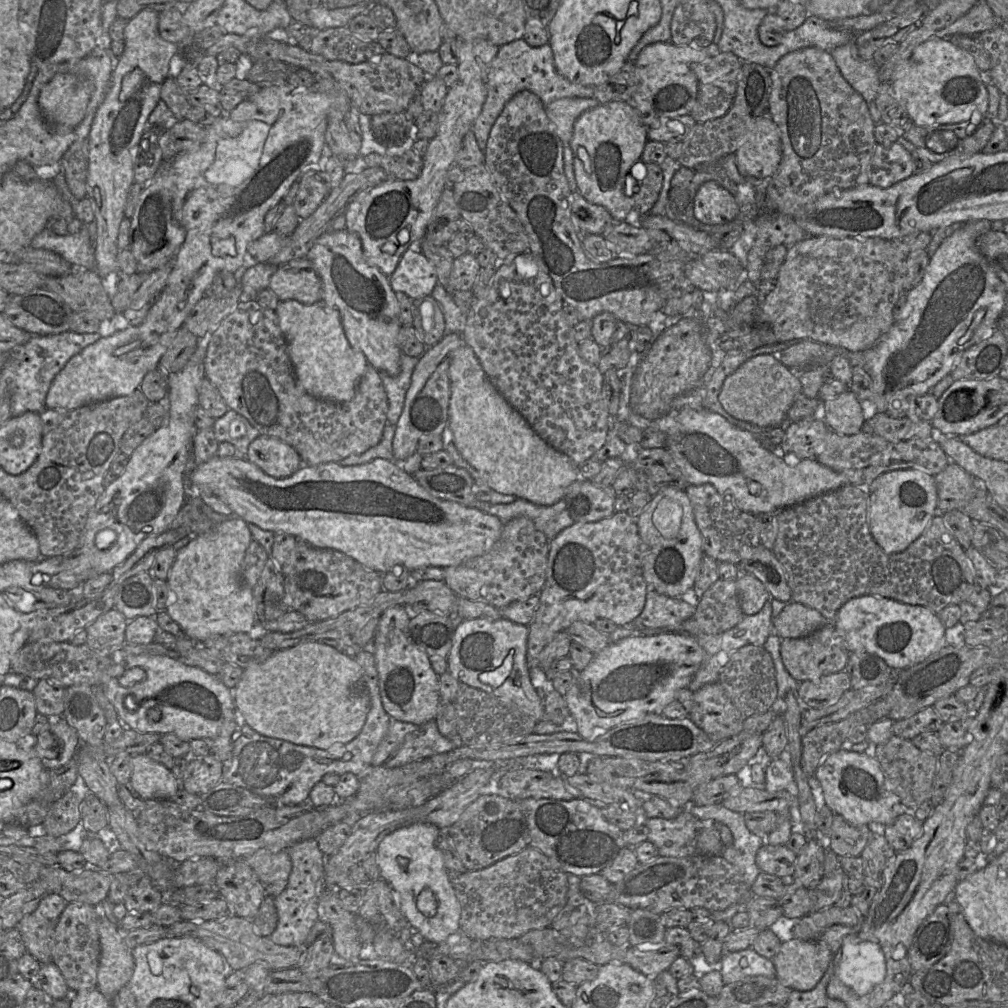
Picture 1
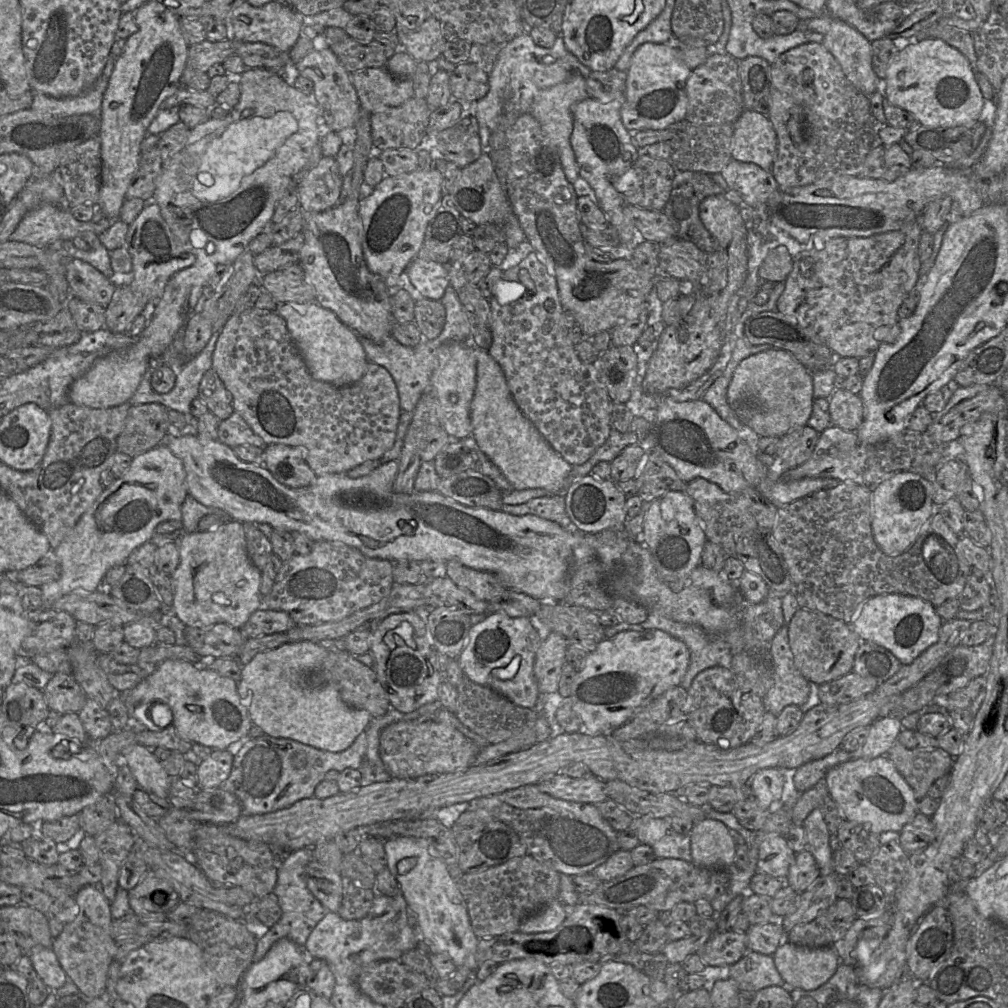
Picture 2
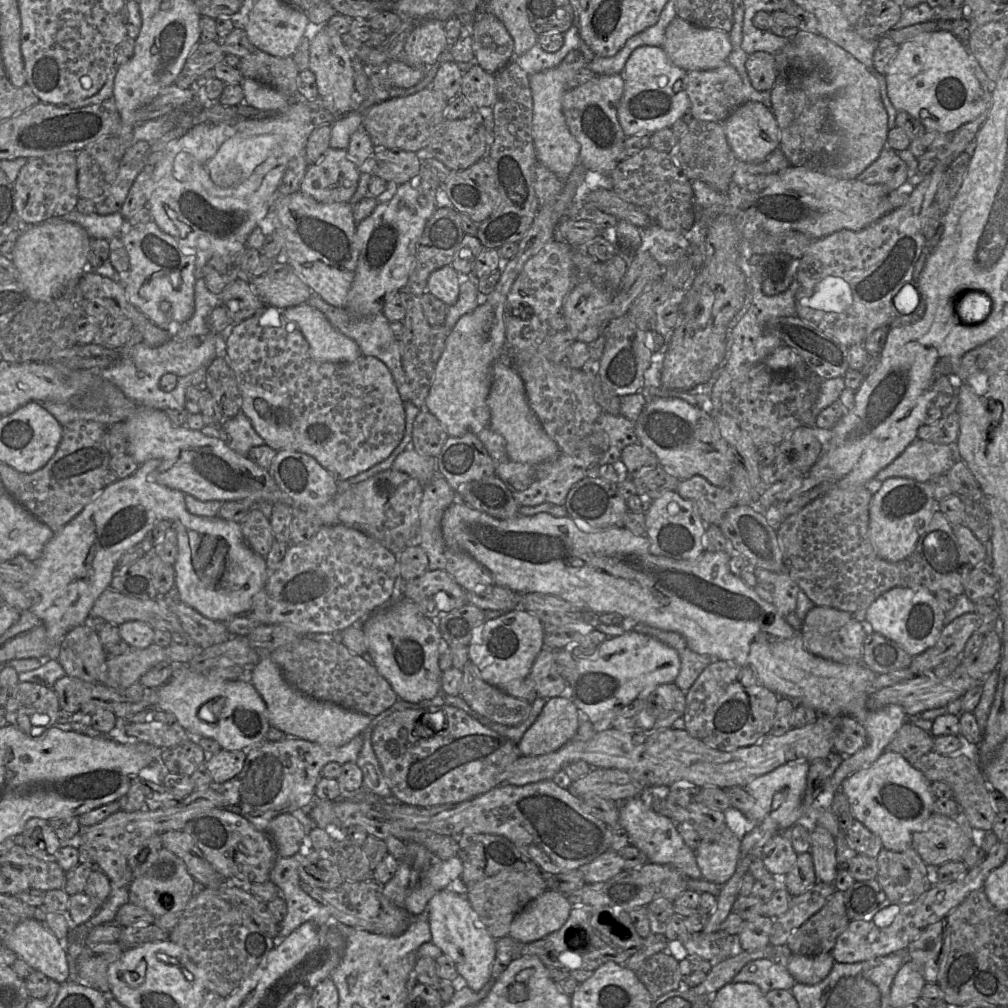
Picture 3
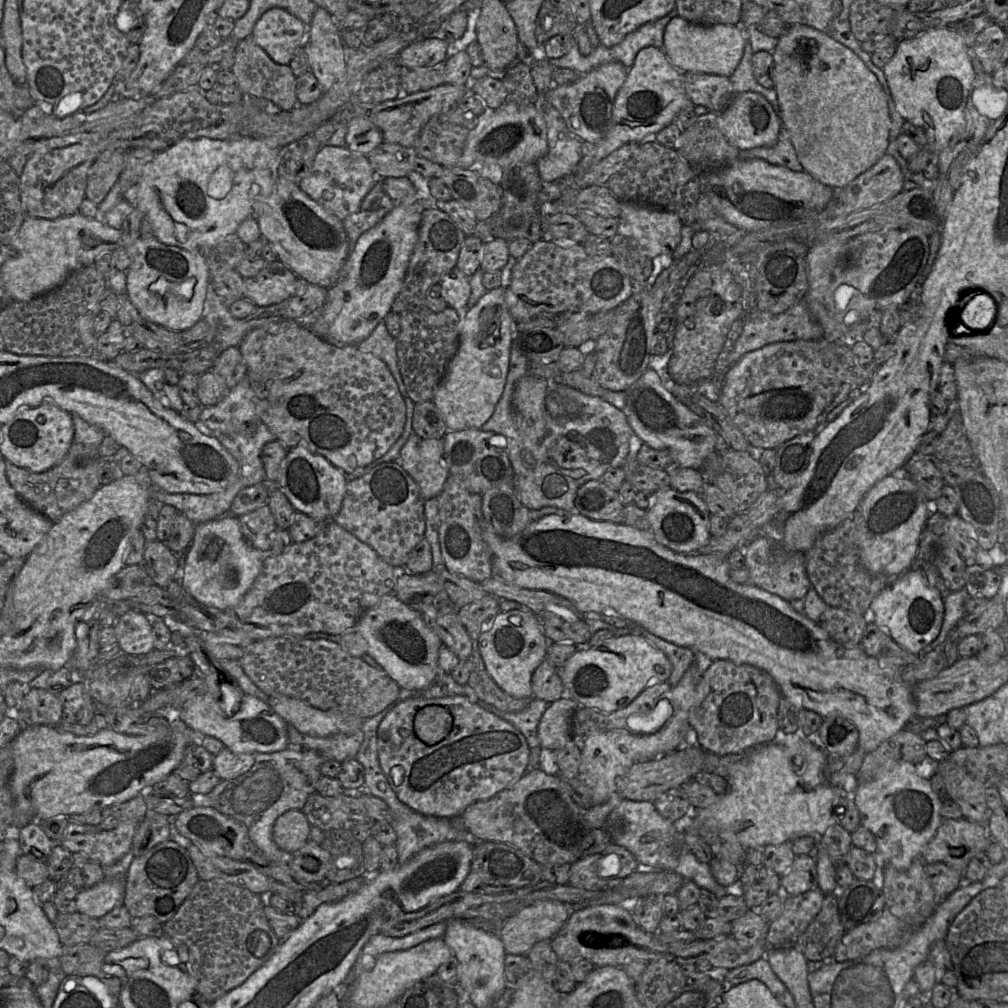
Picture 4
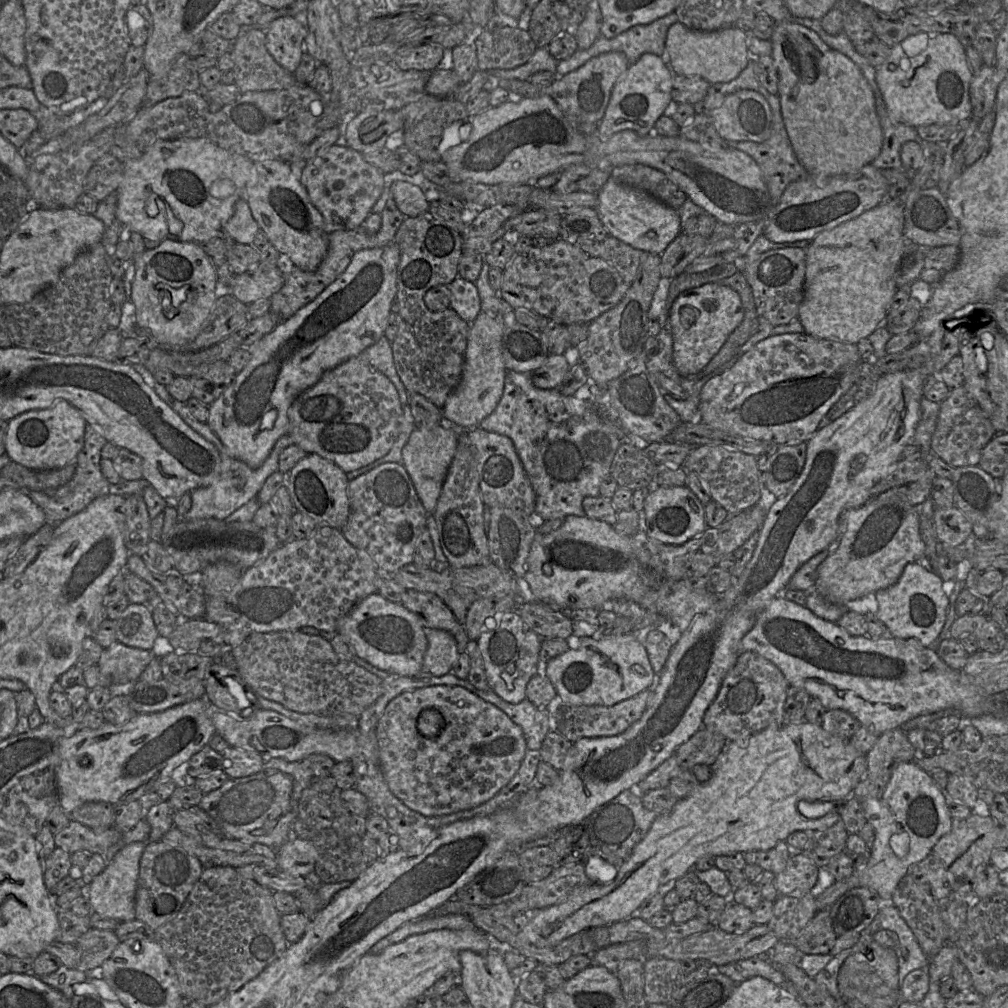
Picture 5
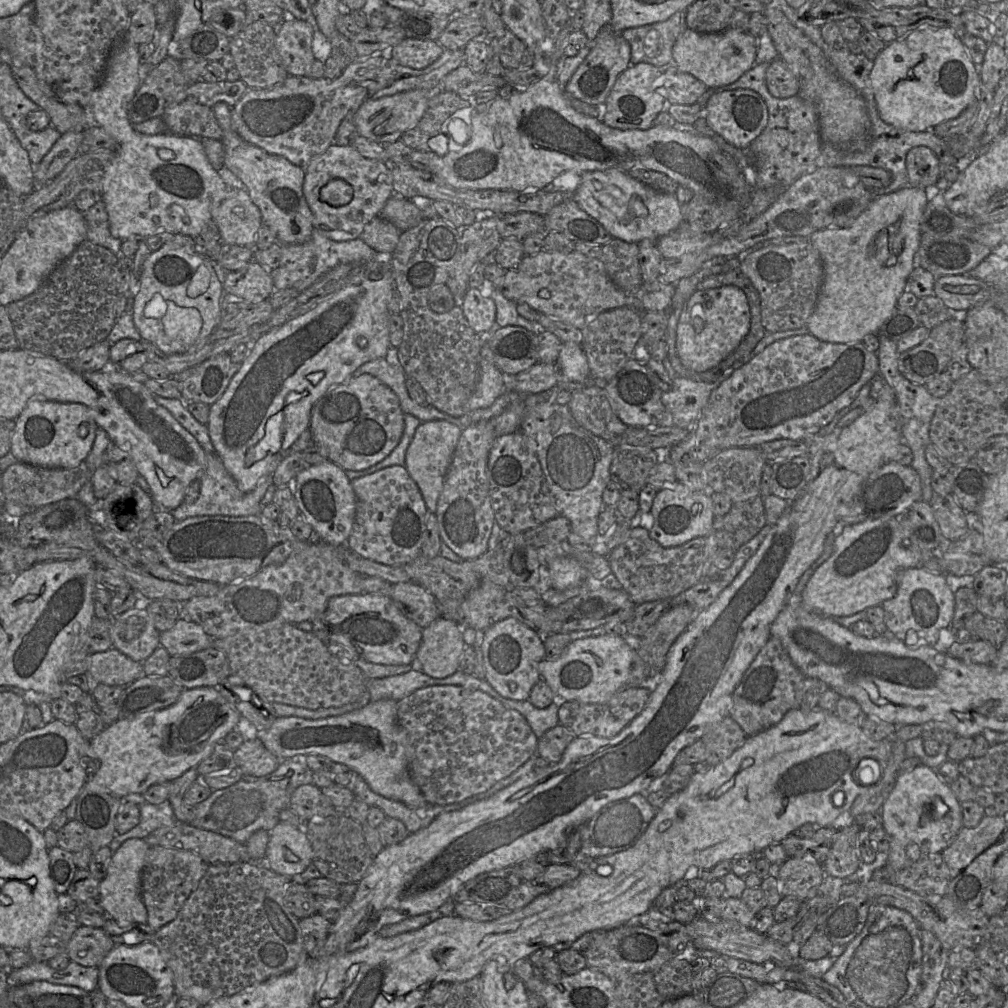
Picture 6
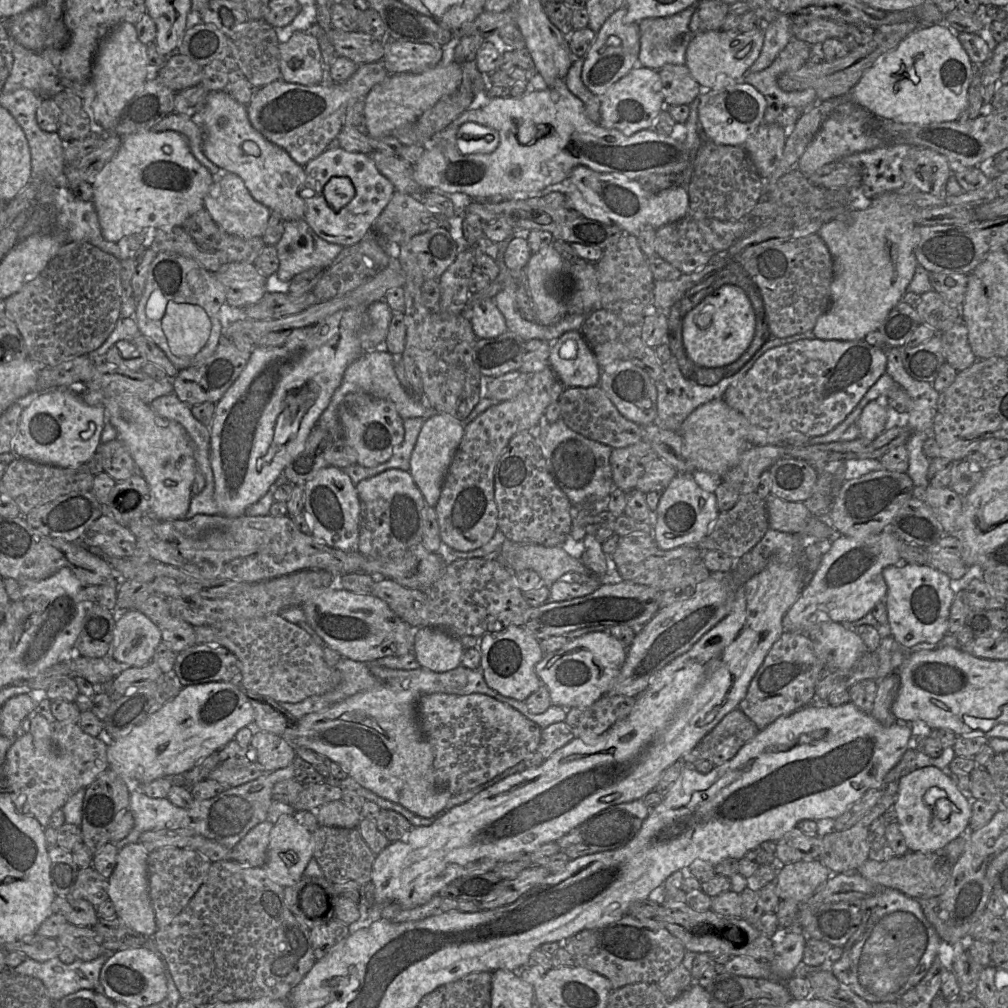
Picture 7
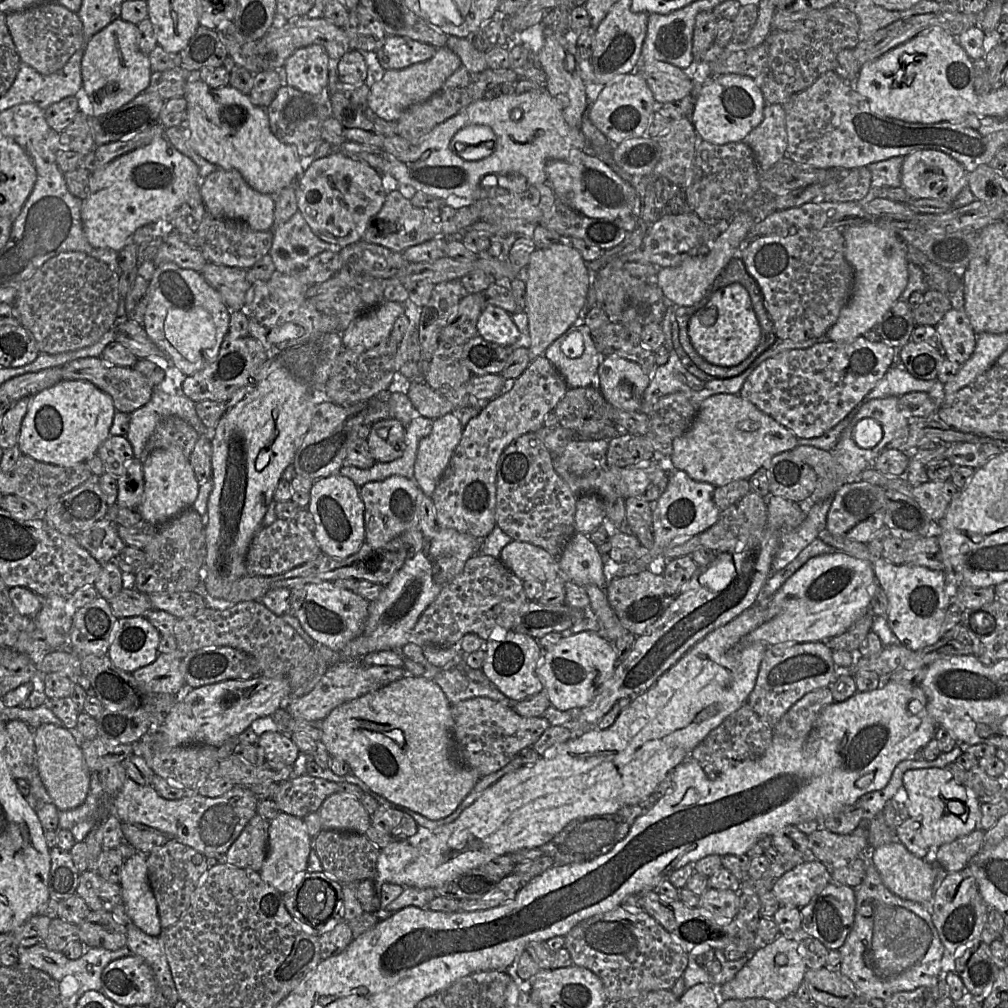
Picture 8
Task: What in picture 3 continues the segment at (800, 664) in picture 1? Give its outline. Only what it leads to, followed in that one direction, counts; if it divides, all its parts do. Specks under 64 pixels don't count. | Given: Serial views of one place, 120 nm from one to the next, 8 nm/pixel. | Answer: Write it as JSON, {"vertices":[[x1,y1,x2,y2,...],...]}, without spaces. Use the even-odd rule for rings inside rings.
{"vertices":[[815,606,805,616,800,634,807,650,836,663,861,662,866,631,848,612,831,607]]}

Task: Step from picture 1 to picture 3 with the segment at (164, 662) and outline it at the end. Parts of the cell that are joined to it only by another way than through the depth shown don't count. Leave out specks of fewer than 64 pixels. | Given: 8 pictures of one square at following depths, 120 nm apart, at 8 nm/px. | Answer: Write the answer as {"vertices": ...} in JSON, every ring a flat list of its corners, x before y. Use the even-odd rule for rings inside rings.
{"vertices":[[173,664,171,679,156,688,156,702,149,708,172,714,191,737,213,739,221,749,227,751,247,750,266,741,266,734,271,727,267,708,252,683,210,680,187,665]]}

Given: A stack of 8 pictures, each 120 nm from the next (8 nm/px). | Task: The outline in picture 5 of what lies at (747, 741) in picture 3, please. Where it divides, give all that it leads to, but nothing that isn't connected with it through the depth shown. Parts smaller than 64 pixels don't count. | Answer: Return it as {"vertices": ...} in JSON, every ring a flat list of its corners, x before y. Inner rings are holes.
{"vertices":[[752,651,741,652,706,710,702,728,719,733,728,742,733,742,745,741,772,723,782,726,788,687,784,675,772,662]]}

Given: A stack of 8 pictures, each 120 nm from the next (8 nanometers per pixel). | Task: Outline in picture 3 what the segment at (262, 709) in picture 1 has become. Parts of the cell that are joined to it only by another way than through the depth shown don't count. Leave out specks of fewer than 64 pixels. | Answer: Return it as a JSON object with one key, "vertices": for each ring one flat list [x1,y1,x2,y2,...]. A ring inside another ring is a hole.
{"vertices":[[262,655,251,667,251,683,266,704,270,726,287,736,339,747,361,735,372,720,369,715,331,702,317,700,299,692,284,679,279,667,268,655]]}

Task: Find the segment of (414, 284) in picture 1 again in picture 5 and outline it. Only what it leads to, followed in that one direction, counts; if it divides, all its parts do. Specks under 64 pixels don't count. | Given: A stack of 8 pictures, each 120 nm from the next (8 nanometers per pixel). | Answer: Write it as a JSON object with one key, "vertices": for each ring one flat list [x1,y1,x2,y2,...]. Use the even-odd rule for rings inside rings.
{"vertices":[[458,276,449,285,450,308,467,323,471,324,480,314,481,301,474,282]]}

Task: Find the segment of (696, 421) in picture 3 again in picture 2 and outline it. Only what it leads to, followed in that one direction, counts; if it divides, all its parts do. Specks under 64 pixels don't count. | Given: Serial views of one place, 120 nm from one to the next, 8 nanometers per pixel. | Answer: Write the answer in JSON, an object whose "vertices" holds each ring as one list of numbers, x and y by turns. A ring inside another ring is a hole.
{"vertices":[[671,398,662,399,655,419,649,425,643,449,657,453,685,483,701,477,727,493,740,493,752,487,777,508,840,483,829,478,772,480,767,467,758,460,747,441,703,400,679,402]]}

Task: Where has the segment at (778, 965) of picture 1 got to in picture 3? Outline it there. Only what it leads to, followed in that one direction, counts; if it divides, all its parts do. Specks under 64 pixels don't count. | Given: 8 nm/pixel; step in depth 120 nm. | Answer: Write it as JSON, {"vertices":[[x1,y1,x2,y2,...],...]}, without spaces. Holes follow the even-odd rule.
{"vertices":[[829,952,813,957,793,954,786,968,796,982,815,985,828,976,834,963,835,960]]}

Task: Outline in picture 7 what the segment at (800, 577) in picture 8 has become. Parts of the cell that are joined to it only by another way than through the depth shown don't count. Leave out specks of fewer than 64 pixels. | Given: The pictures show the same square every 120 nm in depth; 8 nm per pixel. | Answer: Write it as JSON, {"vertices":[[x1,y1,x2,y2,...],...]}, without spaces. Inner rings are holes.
{"vertices":[[889,529,863,538,851,538,837,534,828,551,822,556,820,565,809,583,803,588,795,603,782,619,784,632,805,633,822,621,822,617,836,623,854,622,871,612,874,606,885,599,887,584,882,571,890,565,902,563,898,543,899,538]]}

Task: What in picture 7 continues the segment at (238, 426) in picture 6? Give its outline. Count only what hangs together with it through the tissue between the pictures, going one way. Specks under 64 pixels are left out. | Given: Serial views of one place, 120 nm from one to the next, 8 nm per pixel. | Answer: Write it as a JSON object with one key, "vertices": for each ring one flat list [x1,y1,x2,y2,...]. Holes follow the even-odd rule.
{"vertices":[[352,308,335,312,312,327,296,330,282,346,253,349,239,377,216,403,209,427,215,501,220,514,243,516,249,506,267,493,299,453,339,387,345,370,364,353,359,331,365,323,366,311]]}

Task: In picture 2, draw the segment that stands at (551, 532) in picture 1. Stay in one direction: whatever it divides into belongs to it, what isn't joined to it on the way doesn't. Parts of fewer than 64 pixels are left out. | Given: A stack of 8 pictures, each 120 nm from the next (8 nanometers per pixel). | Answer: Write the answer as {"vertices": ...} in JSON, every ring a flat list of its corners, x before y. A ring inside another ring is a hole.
{"vertices":[[562,494,537,497,518,505,503,505,501,510,516,516,532,514,555,522,566,530,577,530,566,514]]}

